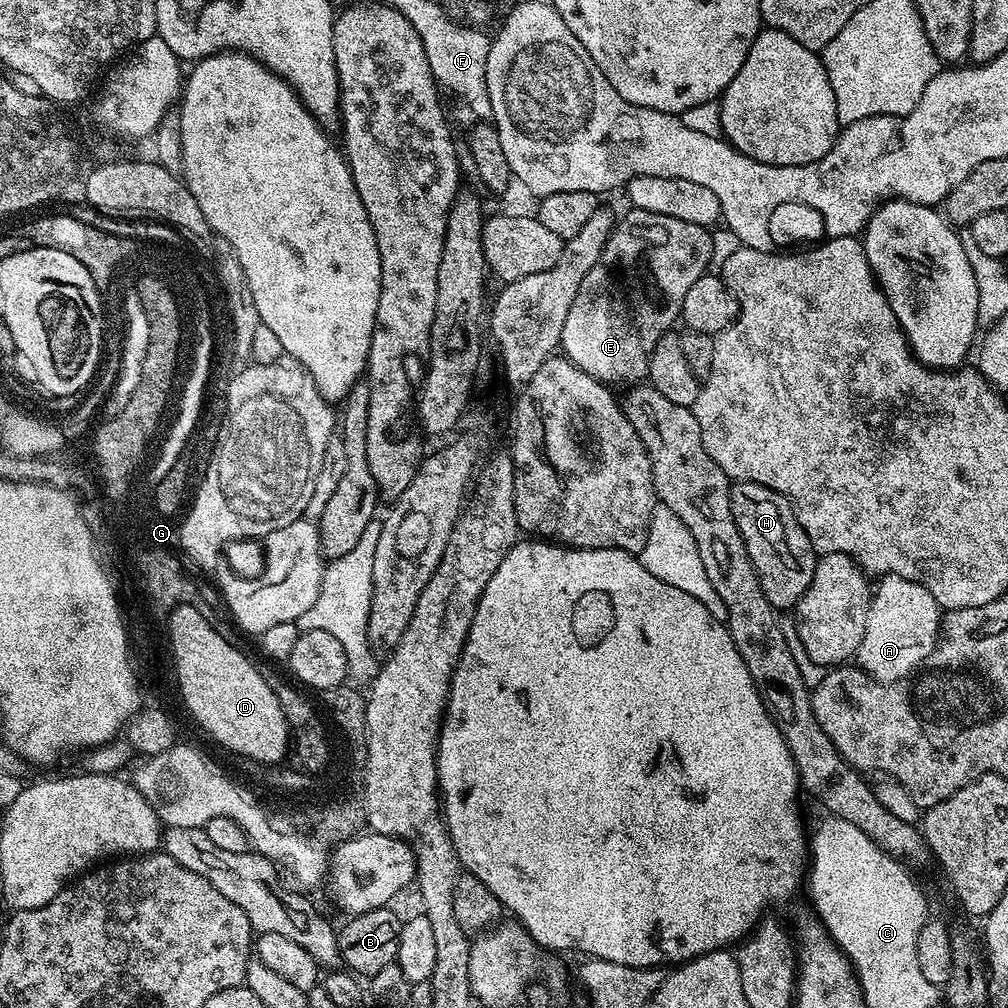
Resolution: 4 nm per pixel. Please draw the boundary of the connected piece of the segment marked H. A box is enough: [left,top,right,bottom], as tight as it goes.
[732,480,818,610]

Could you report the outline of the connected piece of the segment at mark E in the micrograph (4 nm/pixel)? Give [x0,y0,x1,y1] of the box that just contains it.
[560,208,712,386]

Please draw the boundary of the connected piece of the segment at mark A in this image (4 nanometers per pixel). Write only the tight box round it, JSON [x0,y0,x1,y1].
[854,576,942,682]

